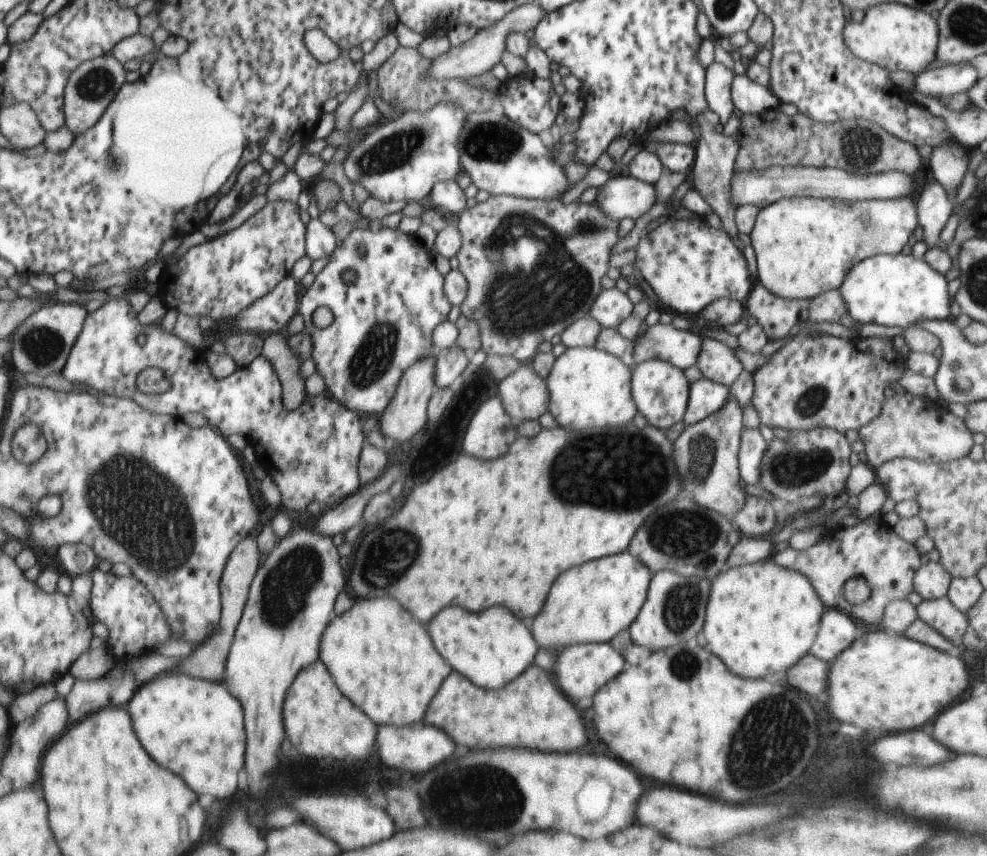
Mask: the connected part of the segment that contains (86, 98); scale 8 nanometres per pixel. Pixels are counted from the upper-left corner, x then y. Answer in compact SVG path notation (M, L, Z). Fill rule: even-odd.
M112 53L87 60L72 72L65 92L65 116L66 126L75 137L87 132L101 120L101 116L117 98L117 93L122 90L125 83L127 70Z

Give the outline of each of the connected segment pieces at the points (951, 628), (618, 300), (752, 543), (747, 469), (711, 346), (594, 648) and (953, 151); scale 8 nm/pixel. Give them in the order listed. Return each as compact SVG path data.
M948 597L922 600L915 607L917 619L944 636L953 646L961 648L968 628L968 617L957 609Z
M615 287L601 291L592 304L588 315L604 328L615 329L632 312L635 305L629 301L625 293L615 290Z
M745 537L733 547L729 556L729 568L747 565L771 558L773 554L771 537Z
M745 428L740 440L740 473L743 483L758 482L767 448L767 441L761 437L757 429Z
M702 338L695 368L703 379L728 387L735 382L742 370L741 363L732 349L710 338Z
M577 643L561 649L561 652L563 654L559 654L555 662L556 686L559 686L569 696L569 700L573 700L573 704L577 704L581 710L589 710L593 695L605 683L615 679L626 666L620 651L614 649L609 643Z
M951 140L931 150L926 170L931 171L948 199L953 199L957 194L967 168L968 155L966 147Z

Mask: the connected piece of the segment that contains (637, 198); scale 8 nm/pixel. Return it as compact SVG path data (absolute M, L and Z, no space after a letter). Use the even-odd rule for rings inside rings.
M611 174L609 179L594 191L586 192L583 198L595 200L605 216L613 220L641 218L655 201L654 184L635 180L631 176Z

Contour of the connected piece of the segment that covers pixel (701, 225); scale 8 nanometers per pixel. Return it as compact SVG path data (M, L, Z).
M701 217L691 220L667 220L651 229L651 232L641 234L635 247L633 266L639 270L662 306L675 315L695 316L717 299L743 303L751 291L751 278L741 250L733 244L728 232L722 228L713 228Z

